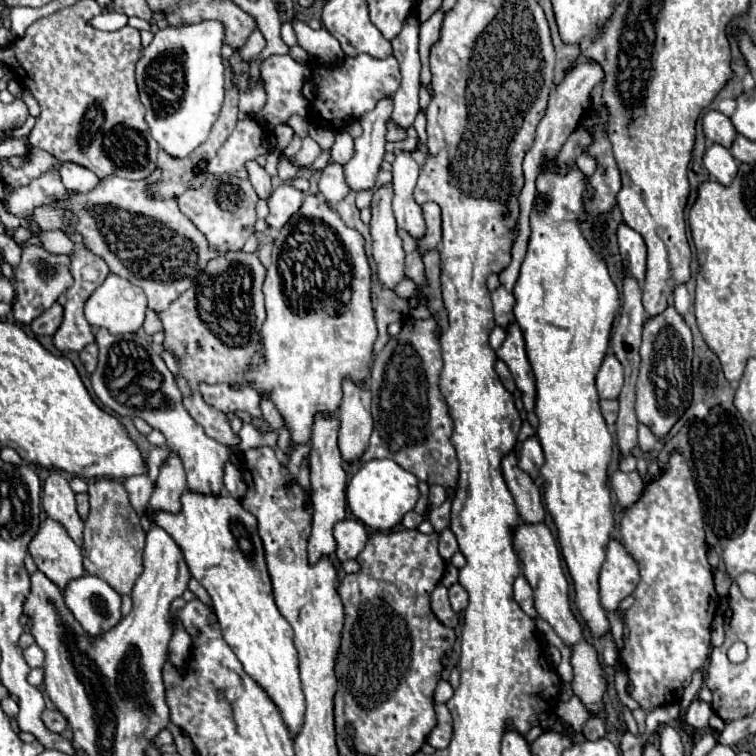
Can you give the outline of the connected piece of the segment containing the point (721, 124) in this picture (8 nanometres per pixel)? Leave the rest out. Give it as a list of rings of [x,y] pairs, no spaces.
[[[708,111],[702,119],[702,127],[704,127],[704,135],[712,143],[720,143],[724,147],[730,147],[736,137],[736,129],[732,127],[730,117],[726,117],[720,111]]]

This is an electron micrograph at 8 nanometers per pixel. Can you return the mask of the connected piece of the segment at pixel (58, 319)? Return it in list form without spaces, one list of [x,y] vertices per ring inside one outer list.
[[[54,303],[50,309],[46,309],[40,317],[36,317],[30,323],[30,329],[36,335],[54,335],[56,329],[60,327],[60,323],[62,323],[62,307],[60,307],[60,303]]]

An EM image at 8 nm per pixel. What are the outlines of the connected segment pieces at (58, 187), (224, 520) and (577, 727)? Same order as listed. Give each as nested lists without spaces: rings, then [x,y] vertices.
[[[52,167],[52,171],[36,177],[26,187],[16,189],[8,199],[8,211],[16,217],[30,219],[30,213],[36,205],[42,205],[52,197],[64,197],[64,191],[66,189],[60,181],[60,173],[56,167]]]
[[[184,491],[180,501],[182,509],[176,515],[170,511],[148,511],[148,519],[158,527],[164,527],[164,531],[168,531],[168,535],[180,543],[190,575],[200,581],[214,603],[214,613],[226,643],[240,659],[244,671],[268,691],[290,733],[296,735],[304,719],[298,653],[292,641],[292,627],[282,617],[272,597],[256,517],[228,493],[202,495],[196,491]]]
[[[572,695],[572,699],[568,703],[560,703],[556,713],[576,733],[580,733],[584,729],[584,723],[588,721],[588,707],[584,707],[584,703],[580,703],[580,699],[576,699],[576,695]]]

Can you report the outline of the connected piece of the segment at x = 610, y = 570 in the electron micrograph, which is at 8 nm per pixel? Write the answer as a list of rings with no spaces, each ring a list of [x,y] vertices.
[[[612,539],[606,549],[606,561],[600,571],[600,603],[606,611],[618,609],[618,603],[628,597],[640,581],[640,567],[622,545]]]

